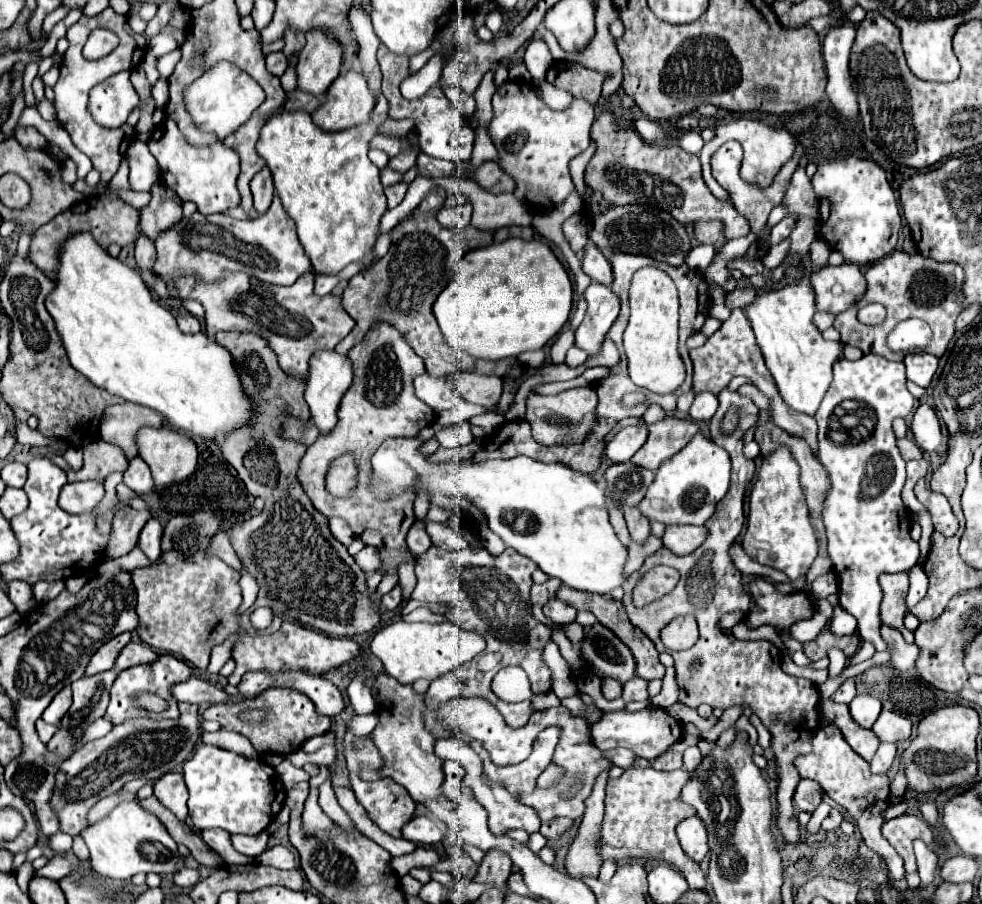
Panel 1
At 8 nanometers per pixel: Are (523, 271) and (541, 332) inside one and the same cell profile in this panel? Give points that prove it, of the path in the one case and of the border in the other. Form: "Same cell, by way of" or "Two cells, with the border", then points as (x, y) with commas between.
Same cell, by way of (540, 333)

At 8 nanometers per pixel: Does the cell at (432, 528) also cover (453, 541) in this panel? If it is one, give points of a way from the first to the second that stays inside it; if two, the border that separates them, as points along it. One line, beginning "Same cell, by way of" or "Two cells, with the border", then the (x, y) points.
Same cell, by way of (444, 534)

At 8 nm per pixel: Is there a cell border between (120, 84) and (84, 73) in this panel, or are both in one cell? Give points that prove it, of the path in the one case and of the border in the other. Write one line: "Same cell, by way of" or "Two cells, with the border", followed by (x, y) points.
Two cells, with the border (126, 124), (114, 129), (101, 127), (89, 113), (88, 100), (93, 87), (121, 71), (130, 70)

